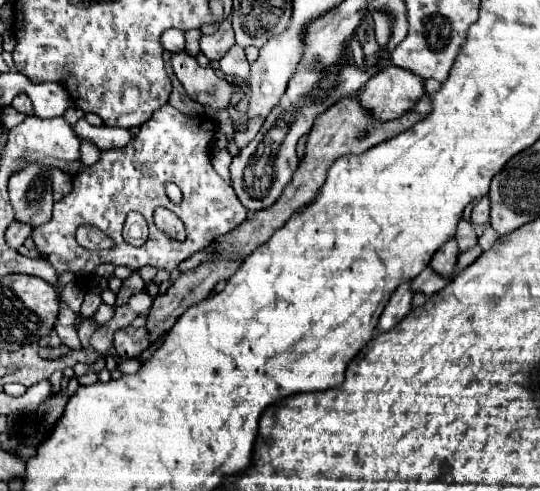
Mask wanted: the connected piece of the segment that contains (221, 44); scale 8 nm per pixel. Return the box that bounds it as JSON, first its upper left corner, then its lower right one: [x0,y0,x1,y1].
[199,19,235,61]

